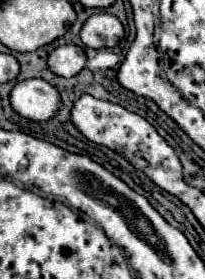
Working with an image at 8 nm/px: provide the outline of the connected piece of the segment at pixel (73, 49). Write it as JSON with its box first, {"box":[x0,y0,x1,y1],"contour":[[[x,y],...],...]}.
{"box":[47,44,87,78],"contour":[[[65,44],[65,46],[59,46],[55,48],[49,56],[47,56],[47,68],[57,74],[57,76],[65,76],[65,78],[71,78],[75,76],[77,72],[83,70],[87,58],[85,58],[85,52],[83,48],[75,46],[75,44]]]}

